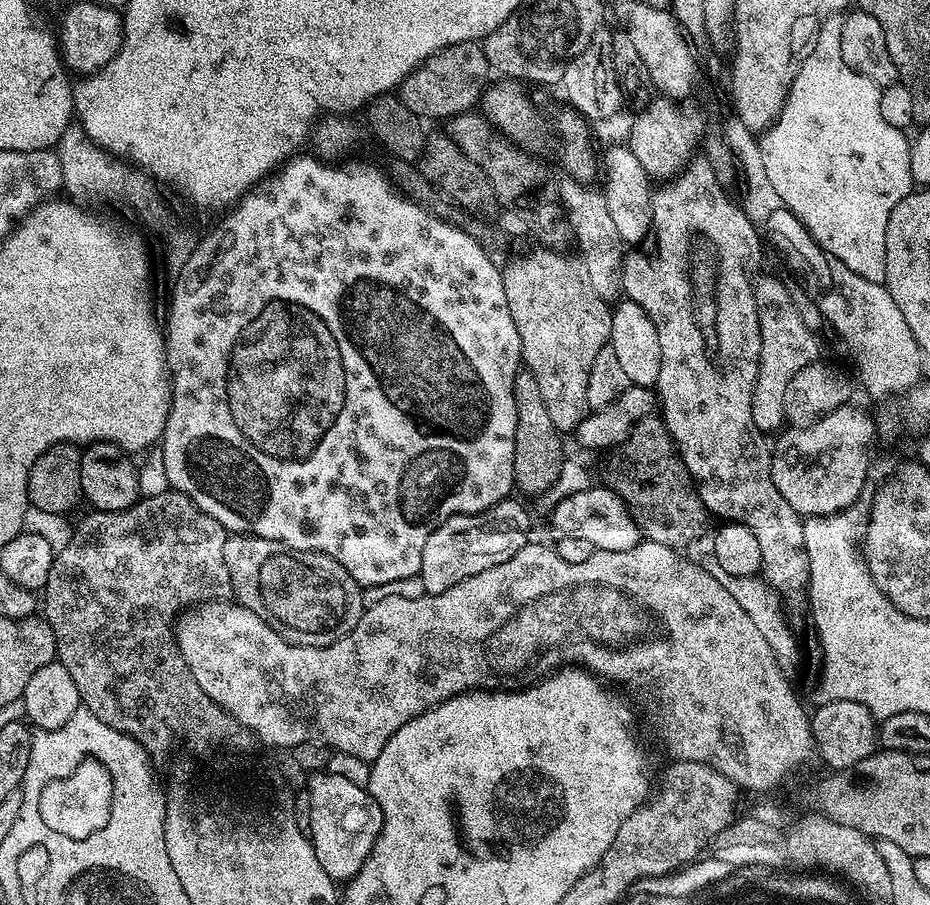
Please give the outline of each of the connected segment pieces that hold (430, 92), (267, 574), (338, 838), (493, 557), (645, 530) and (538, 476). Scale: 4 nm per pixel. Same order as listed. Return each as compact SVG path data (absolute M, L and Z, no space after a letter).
M479 43L452 44L423 60L411 74L400 83L398 99L416 116L428 120L451 121L463 116L481 103L484 90L490 83L490 69L486 54Z
M232 534L224 557L235 603L254 610L270 630L292 644L315 648L333 644L350 634L358 626L358 618L362 618L366 607L362 585L326 554L294 550L261 536Z
M327 770L314 772L307 777L307 780L306 795L310 802L310 826L306 832L314 846L314 854L318 854L318 862L322 866L322 870L326 870L326 874L330 874L332 880L347 882L364 865L374 842L384 828L382 810L374 797L368 793L367 788L354 786L354 782L342 778L339 774Z
M505 498L485 512L473 512L470 516L452 516L430 538L426 538L426 547L422 550L422 566L418 583L429 596L440 596L450 586L458 586L466 578L474 574L482 574L482 570L490 570L490 566L498 566L498 562L506 562L518 554L530 543L528 527L532 520L528 512L513 498Z
M653 414L642 418L642 422L638 422L632 433L628 435L628 441L620 445L613 456L616 457L613 458L612 465L608 468L607 487L615 491L625 501L633 519L636 520L636 524L640 528L643 539L653 540L662 546L684 550L687 544L702 539L704 535L705 539L709 535L709 510L696 492L695 483L689 476L684 461L676 453L676 443L672 441L672 436L668 433L668 428L659 415Z
M522 370L516 375L514 386L514 406L516 407L516 433L514 434L514 488L528 496L541 496L556 485L564 464L564 444L562 434L550 422L546 402L538 391L538 381L534 374Z

